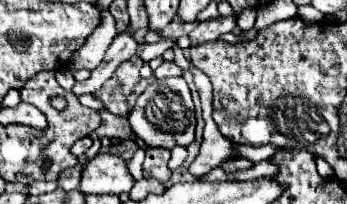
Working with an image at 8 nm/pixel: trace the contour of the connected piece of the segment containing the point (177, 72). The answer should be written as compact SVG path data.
M164 61L158 70L154 70L156 78L168 78L168 76L182 76L182 70L174 64L174 61Z

